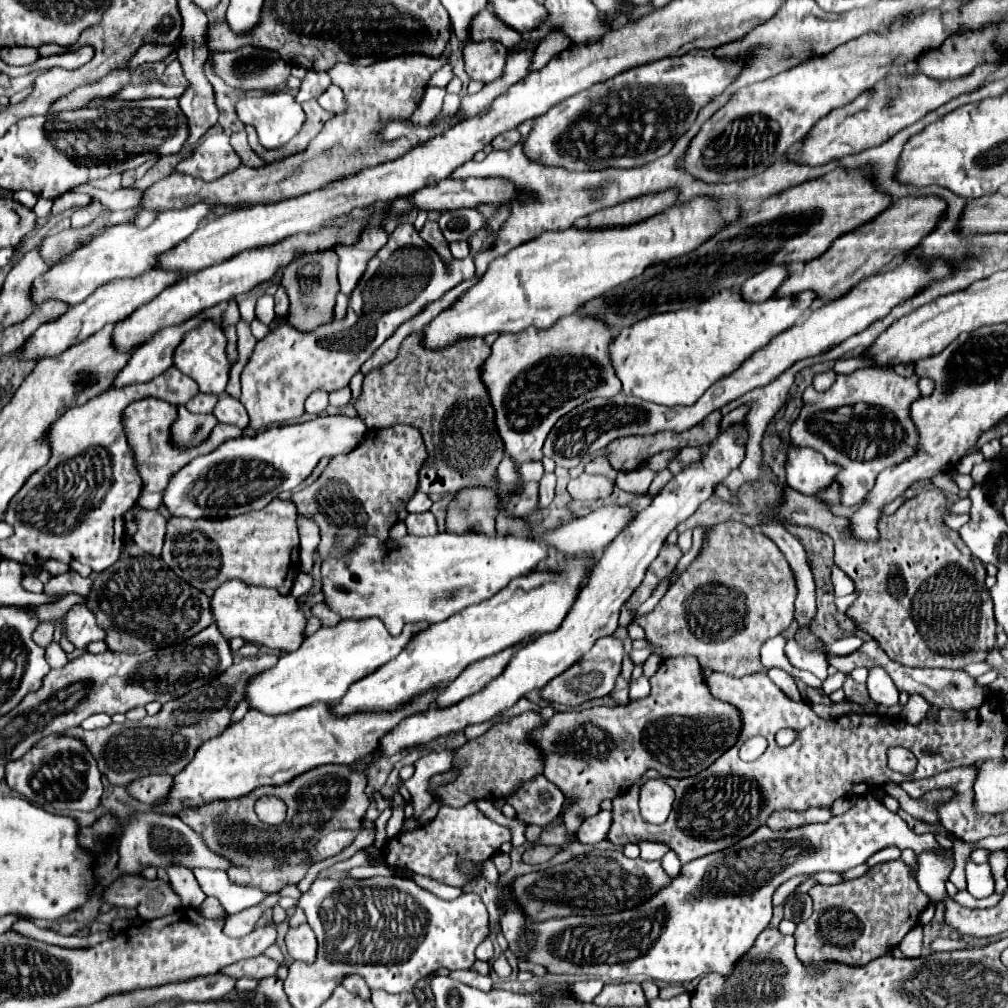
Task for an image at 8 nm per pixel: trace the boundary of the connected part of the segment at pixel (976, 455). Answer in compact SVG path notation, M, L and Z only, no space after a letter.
M980 450L973 451L972 453L964 456L956 465L955 469L960 474L970 474L974 463L977 460L984 460L984 455Z

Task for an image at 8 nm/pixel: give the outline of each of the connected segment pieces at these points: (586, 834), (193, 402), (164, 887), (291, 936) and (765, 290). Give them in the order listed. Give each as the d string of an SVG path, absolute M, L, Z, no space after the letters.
M600 811L598 815L586 819L578 831L578 839L580 843L588 843L588 845L596 845L600 841L606 839L608 831L612 825L612 813L610 811Z
M198 393L196 397L192 397L188 403L186 403L186 409L200 409L200 411L190 411L190 413L212 413L212 409L216 407L216 401L218 401L218 395L214 393Z
M142 875L120 877L106 889L104 897L110 905L136 909L144 921L164 917L182 907L180 897L172 893L168 881L160 881L160 879L150 881L144 879Z
M302 923L286 933L286 947L288 955L296 961L312 963L316 959L316 937L308 923Z
M770 265L762 273L748 279L742 287L742 293L748 301L764 301L766 297L772 297L778 287L788 279L790 265Z

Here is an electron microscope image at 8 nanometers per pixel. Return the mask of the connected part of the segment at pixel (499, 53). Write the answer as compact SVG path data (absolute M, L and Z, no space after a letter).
M496 41L466 43L462 49L464 69L474 81L494 81L502 75L506 63L506 47Z

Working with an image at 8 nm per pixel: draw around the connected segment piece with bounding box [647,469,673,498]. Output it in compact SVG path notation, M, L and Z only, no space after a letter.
M668 469L658 472L650 485L647 496L652 498L655 497L661 491L662 487L672 479L672 477L673 475Z

